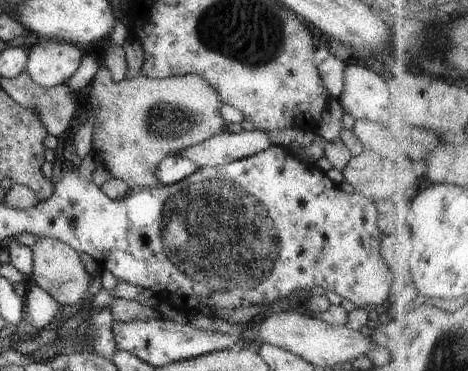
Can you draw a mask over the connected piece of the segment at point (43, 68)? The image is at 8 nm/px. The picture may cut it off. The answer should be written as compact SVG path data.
M38 38L28 51L25 72L39 86L57 86L77 70L83 51L74 44Z

